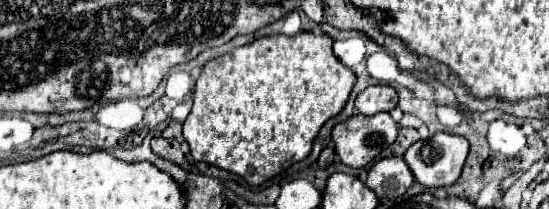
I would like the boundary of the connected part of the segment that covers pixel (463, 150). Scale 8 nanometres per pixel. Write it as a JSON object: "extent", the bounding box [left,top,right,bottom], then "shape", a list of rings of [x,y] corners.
{"extent":[404,133,468,187],"shape":[[[436,133],[426,141],[416,141],[406,153],[404,161],[408,163],[414,179],[424,187],[446,187],[454,185],[462,173],[464,161],[468,155],[468,139],[450,133]]]}

